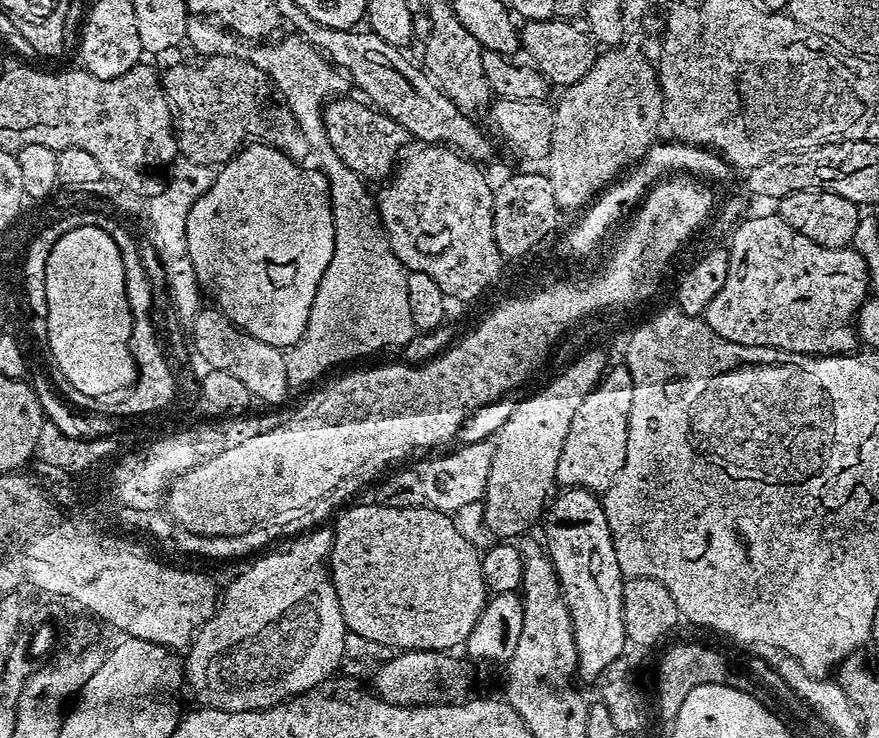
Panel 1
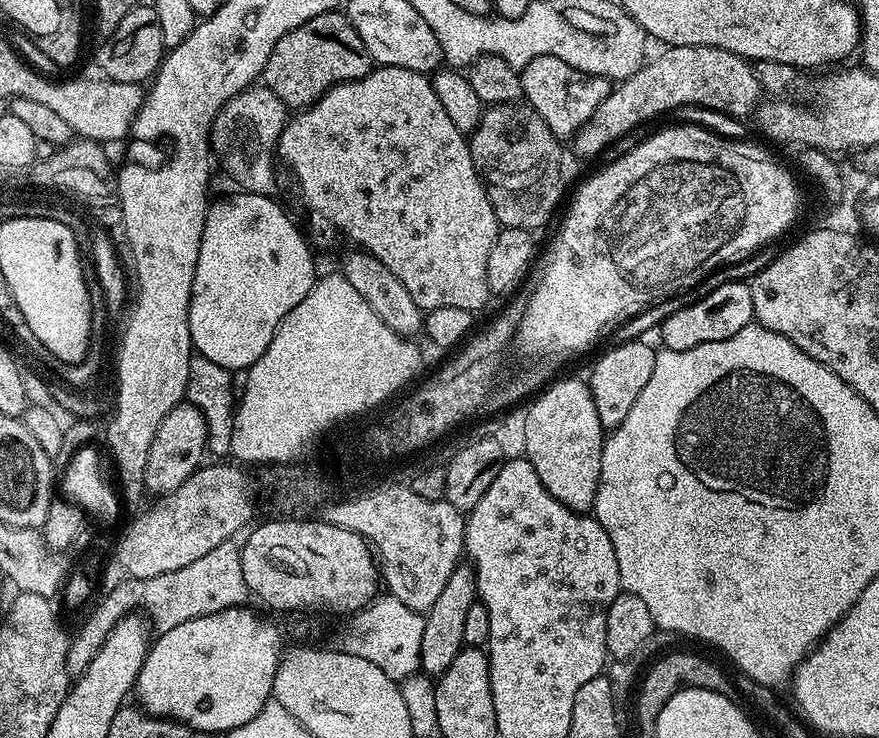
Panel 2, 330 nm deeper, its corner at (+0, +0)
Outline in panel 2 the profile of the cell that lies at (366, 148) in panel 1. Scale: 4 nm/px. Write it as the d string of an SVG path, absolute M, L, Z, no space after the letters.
M340 10L323 12L278 38L274 50L270 50L270 58L266 58L262 84L289 109L303 110L336 84L360 80L373 67L372 55L366 50L362 38L358 38L347 15Z

